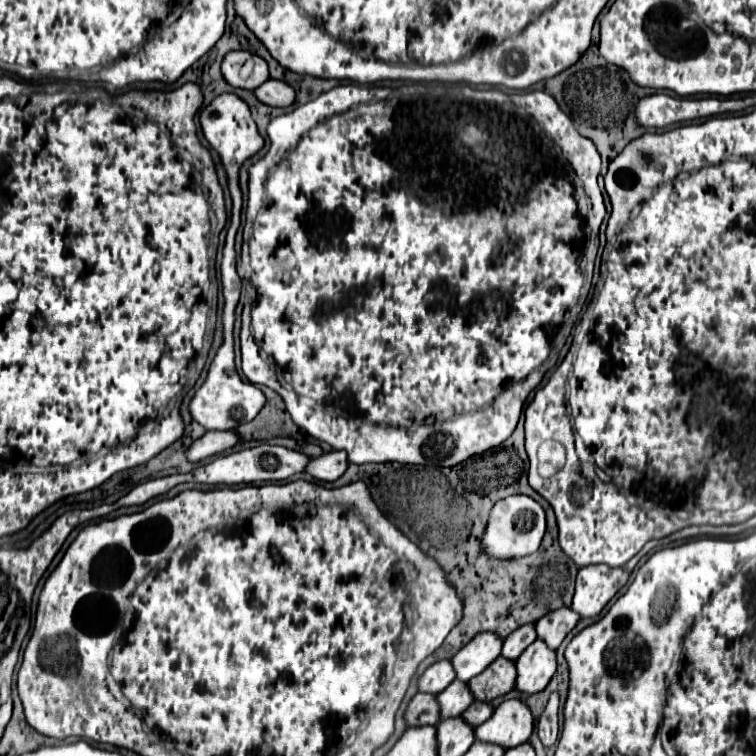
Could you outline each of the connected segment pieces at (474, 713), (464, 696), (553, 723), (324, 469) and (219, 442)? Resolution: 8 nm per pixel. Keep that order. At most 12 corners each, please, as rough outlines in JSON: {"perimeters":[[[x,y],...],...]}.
{"perimeters":[[[474,704],[462,714],[470,726],[486,722],[492,704]],[[454,680],[438,694],[442,720],[460,716],[474,700],[468,684]],[[552,694],[538,718],[538,736],[545,747],[559,737],[559,694]],[[344,450],[312,458],[306,472],[322,482],[338,480],[348,468]],[[210,430],[188,448],[190,462],[200,462],[236,446],[240,434]]]}

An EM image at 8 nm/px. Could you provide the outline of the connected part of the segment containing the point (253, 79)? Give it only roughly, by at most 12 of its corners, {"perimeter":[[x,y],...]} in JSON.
{"perimeter":[[246,50],[226,54],[222,74],[254,90],[270,78],[266,60]]}

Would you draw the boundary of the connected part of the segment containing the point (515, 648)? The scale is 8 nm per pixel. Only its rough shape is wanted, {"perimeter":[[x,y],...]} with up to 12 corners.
{"perimeter":[[524,624],[504,640],[502,656],[516,660],[538,636]]}

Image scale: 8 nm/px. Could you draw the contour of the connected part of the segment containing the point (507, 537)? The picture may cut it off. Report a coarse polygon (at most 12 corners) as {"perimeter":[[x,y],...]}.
{"perimeter":[[508,496],[490,512],[482,544],[498,558],[528,556],[546,532],[544,508]]}

